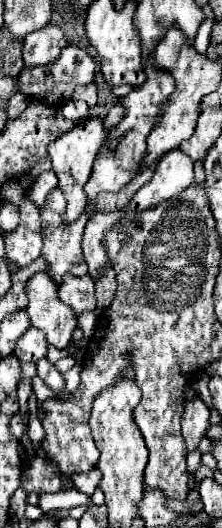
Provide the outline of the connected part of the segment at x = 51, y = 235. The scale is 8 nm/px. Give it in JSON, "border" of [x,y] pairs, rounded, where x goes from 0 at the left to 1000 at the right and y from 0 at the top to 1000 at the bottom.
{"border":[[[239,358],[212,369],[212,381],[185,392],[185,419],[194,419],[194,479],[185,487],[230,502],[221,521],[239,525],[248,536],[284,532],[284,521],[383,521],[392,517],[392,498],[365,479],[365,449],[374,434],[392,422],[392,403],[374,403],[338,422],[293,422],[284,403],[302,396],[302,377],[284,373],[275,358]]]}

